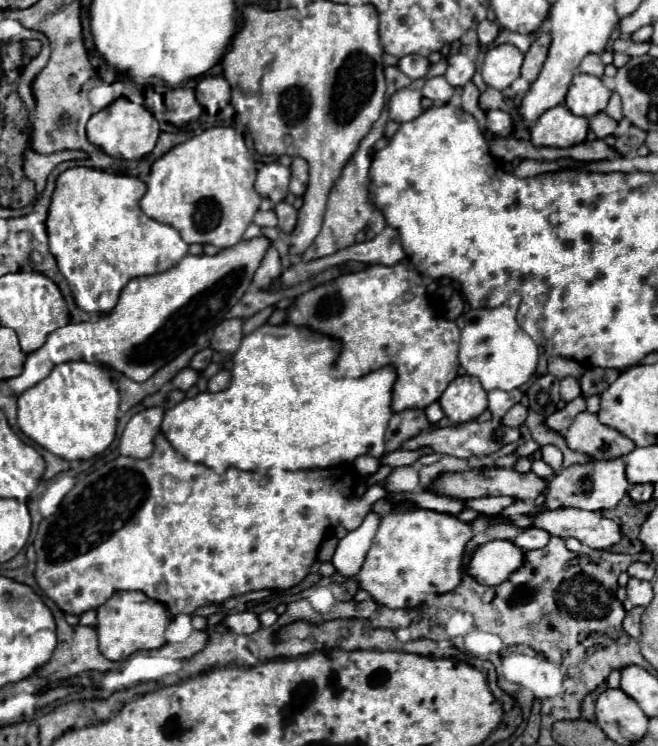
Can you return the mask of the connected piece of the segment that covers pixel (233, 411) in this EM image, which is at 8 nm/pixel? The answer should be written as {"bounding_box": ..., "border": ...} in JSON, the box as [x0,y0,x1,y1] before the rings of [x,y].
{"bounding_box":[162,323,396,473],"border":[[[264,323],[254,333],[246,335],[234,353],[230,387],[220,393],[198,393],[196,397],[184,399],[168,409],[162,421],[162,435],[184,459],[206,465],[216,473],[224,473],[228,467],[242,471],[260,471],[270,467],[288,471],[318,469],[352,463],[360,455],[382,457],[384,433],[392,417],[390,401],[396,373],[392,367],[384,367],[360,379],[338,379],[334,373],[338,353],[340,343],[336,339],[290,323]]]}

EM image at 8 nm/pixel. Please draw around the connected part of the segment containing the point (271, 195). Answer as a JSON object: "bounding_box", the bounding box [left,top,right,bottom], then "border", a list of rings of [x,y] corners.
{"bounding_box":[254,161,290,203],"border":[[[272,161],[260,167],[254,187],[262,197],[280,203],[288,195],[288,181],[290,181],[290,169],[280,165],[278,161]]]}

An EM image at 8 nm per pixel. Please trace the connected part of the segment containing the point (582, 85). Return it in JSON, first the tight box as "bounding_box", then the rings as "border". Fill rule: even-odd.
{"bounding_box":[566,73,612,117],"border":[[[578,73],[566,95],[566,107],[580,117],[592,117],[606,109],[612,91],[604,87],[602,79]]]}

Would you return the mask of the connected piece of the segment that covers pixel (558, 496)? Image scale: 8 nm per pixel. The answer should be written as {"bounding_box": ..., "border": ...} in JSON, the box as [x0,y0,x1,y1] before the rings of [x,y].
{"bounding_box":[544,459,630,511],"border":[[[610,459],[610,461],[590,461],[584,465],[572,465],[564,471],[558,471],[556,477],[550,481],[546,491],[544,507],[548,511],[560,509],[560,507],[576,507],[586,511],[604,511],[610,507],[616,507],[618,501],[630,491],[630,483],[624,475],[624,461],[622,459]]]}

